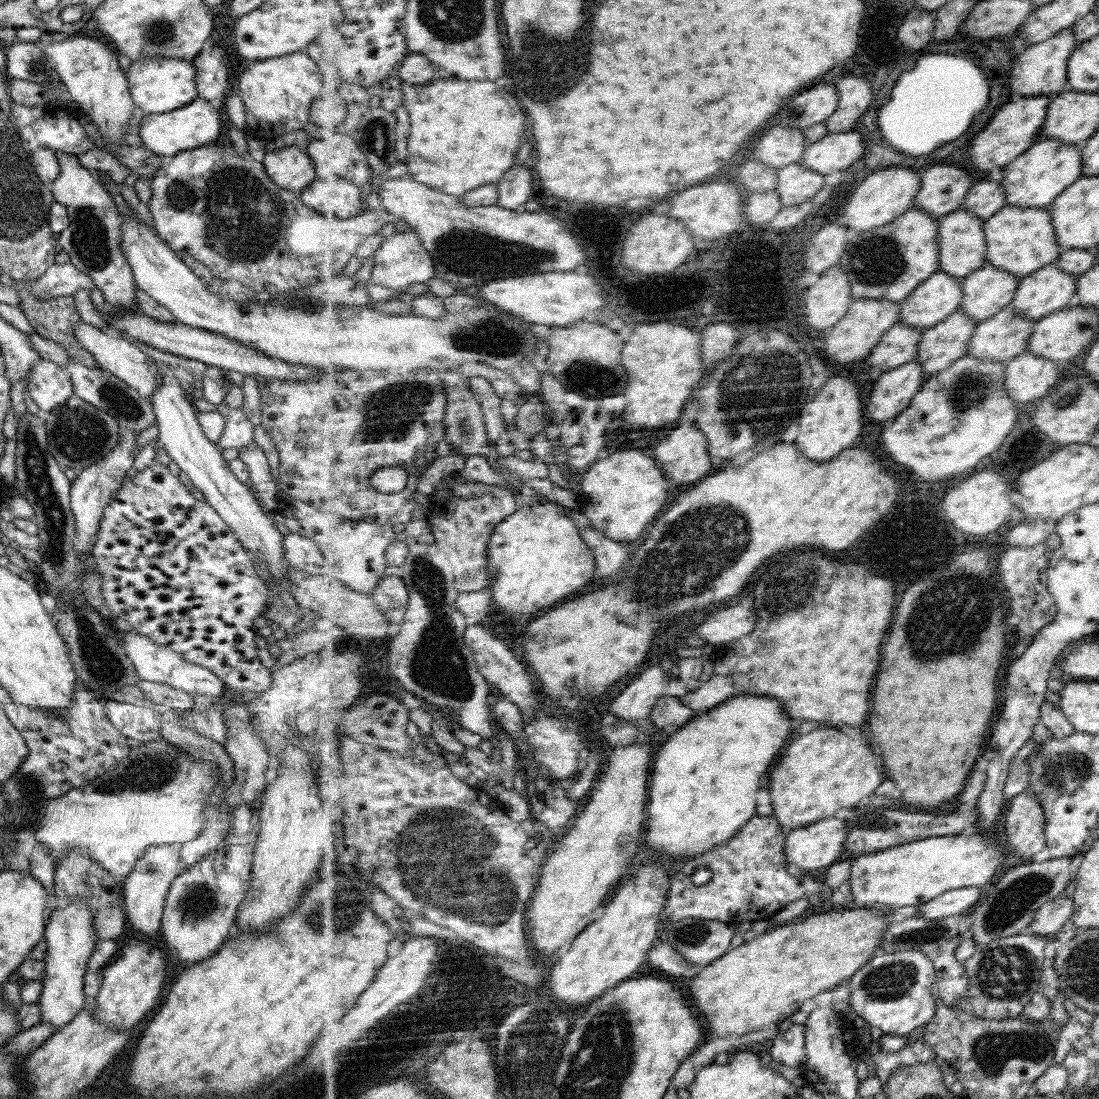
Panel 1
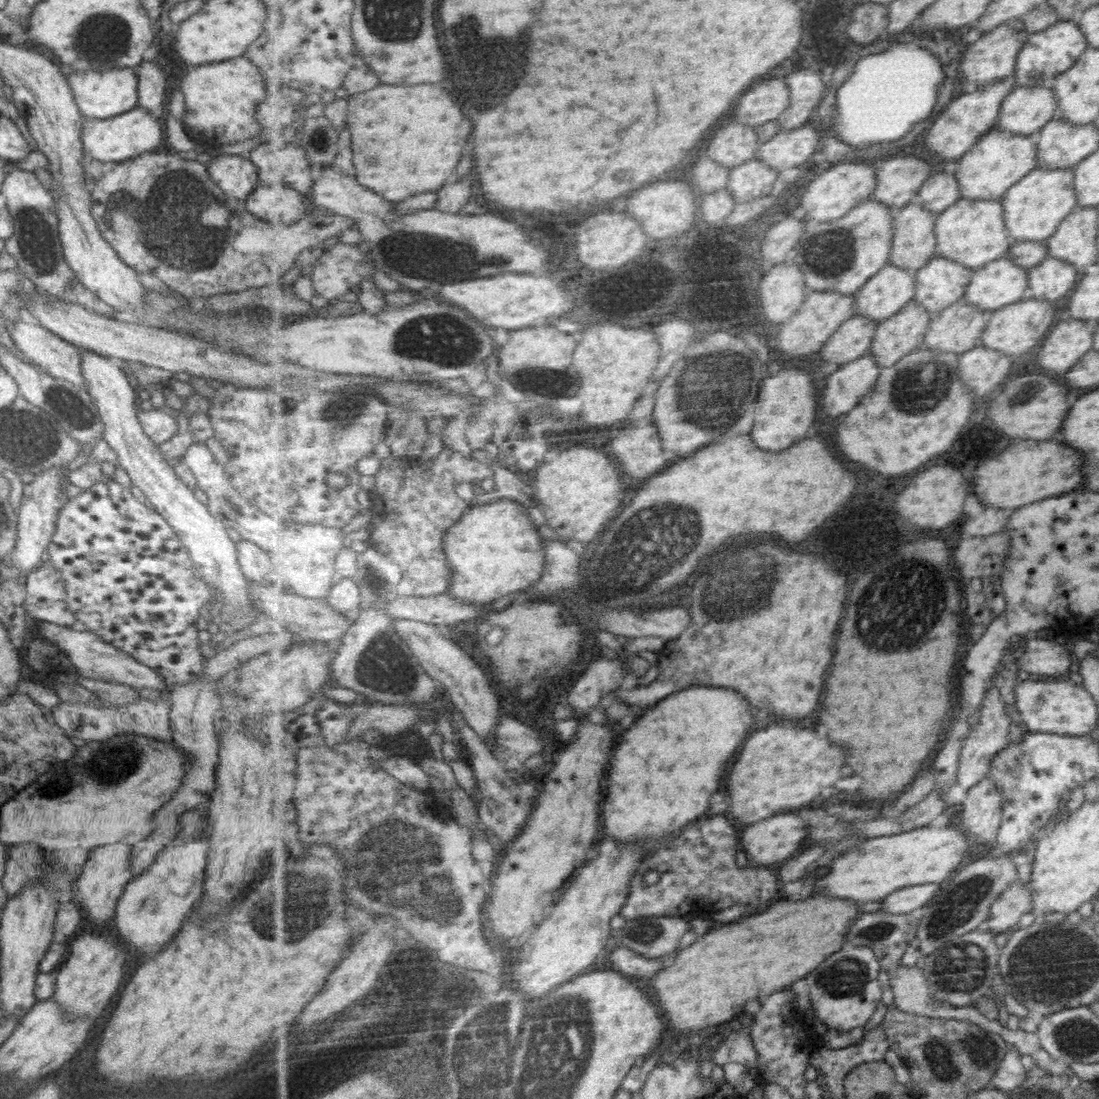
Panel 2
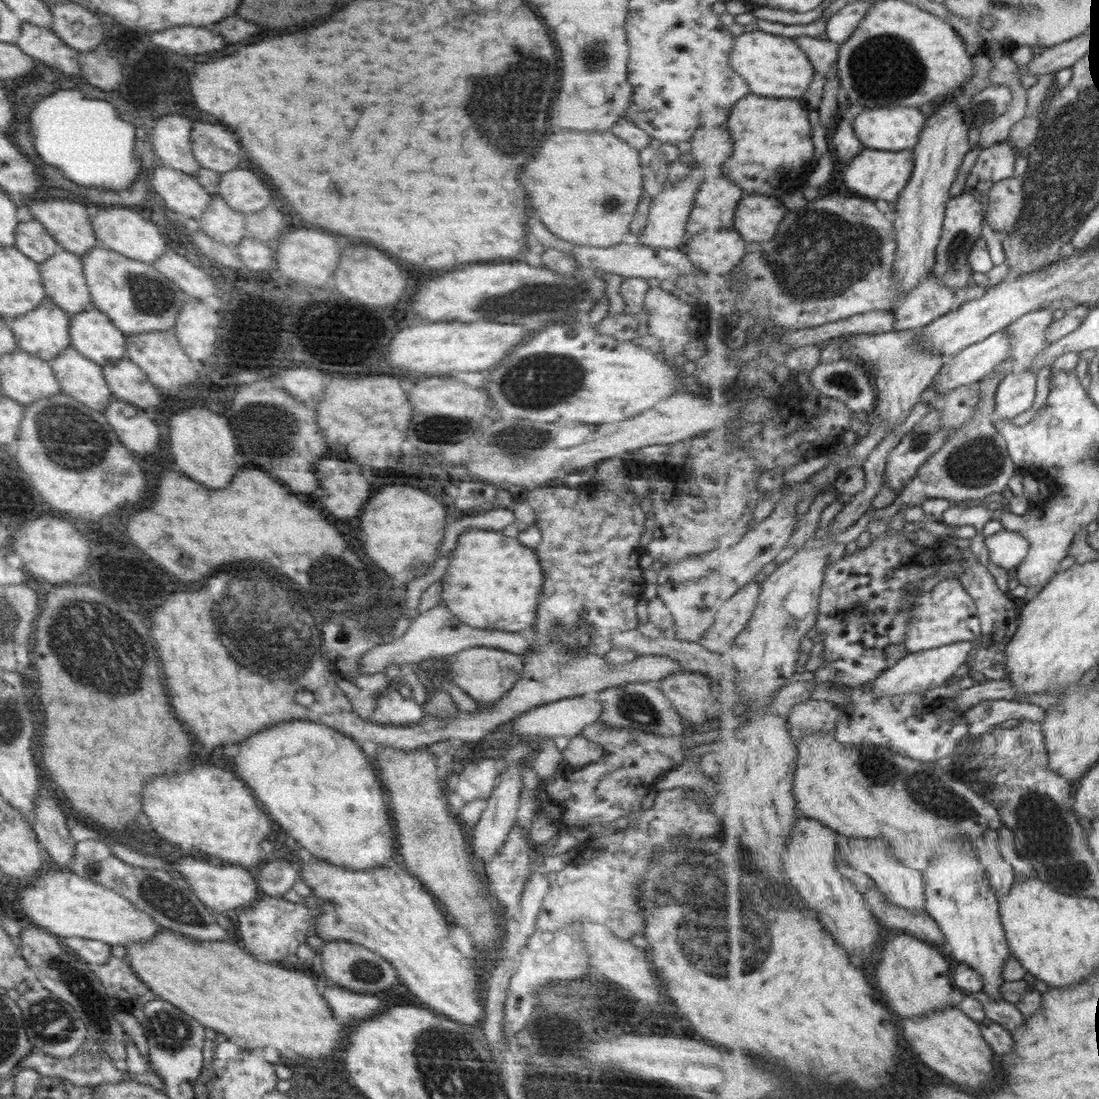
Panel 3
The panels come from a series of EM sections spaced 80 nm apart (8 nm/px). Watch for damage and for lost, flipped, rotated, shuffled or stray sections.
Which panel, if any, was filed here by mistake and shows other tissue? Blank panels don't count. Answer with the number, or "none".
none

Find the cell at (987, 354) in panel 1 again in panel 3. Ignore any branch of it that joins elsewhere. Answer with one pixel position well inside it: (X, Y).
(19, 378)

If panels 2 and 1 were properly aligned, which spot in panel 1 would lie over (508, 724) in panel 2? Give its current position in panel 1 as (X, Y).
(558, 723)

